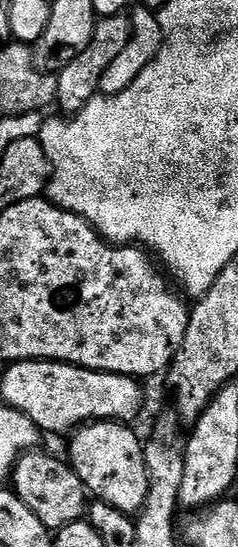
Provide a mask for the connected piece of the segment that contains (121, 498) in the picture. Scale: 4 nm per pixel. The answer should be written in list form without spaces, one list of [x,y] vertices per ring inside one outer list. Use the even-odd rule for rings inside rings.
[[[109,421],[85,424],[73,432],[68,454],[68,462],[80,481],[84,481],[87,492],[95,500],[112,505],[131,517],[137,516],[145,506],[150,485],[146,448],[134,429],[124,423]]]

